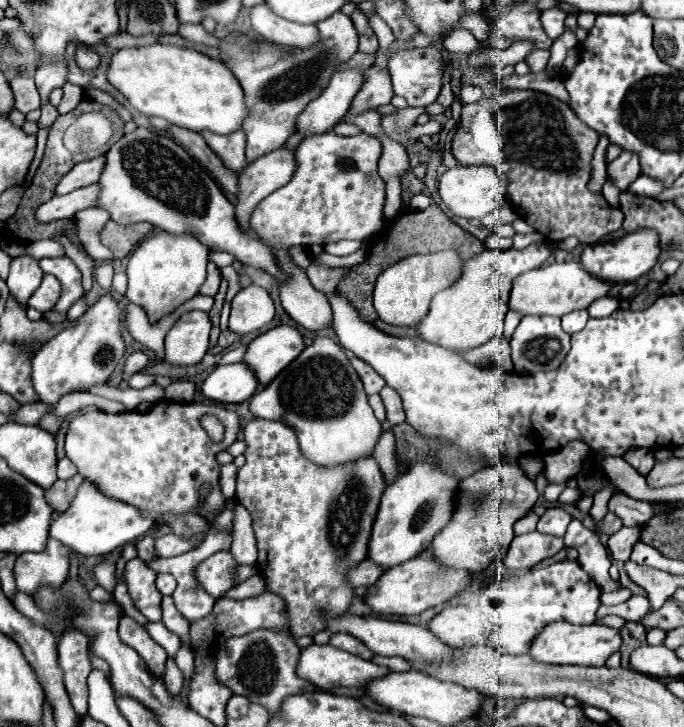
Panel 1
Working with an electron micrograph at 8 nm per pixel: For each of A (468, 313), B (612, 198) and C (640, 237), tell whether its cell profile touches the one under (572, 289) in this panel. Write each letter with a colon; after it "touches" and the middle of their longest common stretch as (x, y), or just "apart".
A: touches (519, 275)
B: apart
C: touches (595, 275)

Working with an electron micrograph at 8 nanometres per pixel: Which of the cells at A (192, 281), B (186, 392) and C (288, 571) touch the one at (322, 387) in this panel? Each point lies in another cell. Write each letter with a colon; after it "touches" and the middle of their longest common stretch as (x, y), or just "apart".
A: apart
B: apart
C: touches (302, 451)

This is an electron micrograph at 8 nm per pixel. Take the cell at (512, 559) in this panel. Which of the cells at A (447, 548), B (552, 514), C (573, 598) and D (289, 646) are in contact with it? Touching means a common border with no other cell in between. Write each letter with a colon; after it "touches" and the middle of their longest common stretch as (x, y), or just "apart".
A: touches (509, 546)
B: touches (549, 534)
C: touches (521, 571)
D: apart

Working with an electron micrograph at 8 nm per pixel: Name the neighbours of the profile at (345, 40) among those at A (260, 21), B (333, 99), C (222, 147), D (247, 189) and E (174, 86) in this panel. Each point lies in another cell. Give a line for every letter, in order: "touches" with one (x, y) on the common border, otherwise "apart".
A: touches (273, 41)
B: touches (309, 102)
C: touches (245, 144)
D: touches (266, 154)
E: touches (241, 89)

